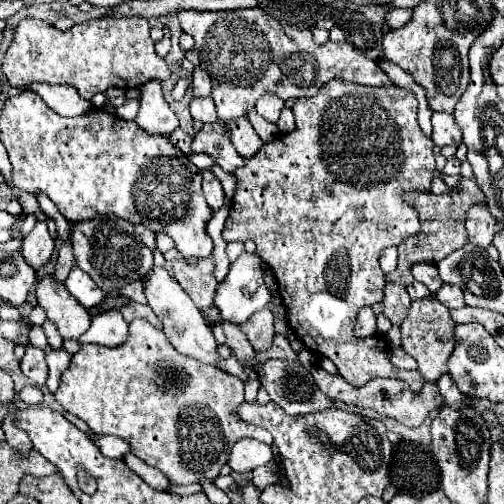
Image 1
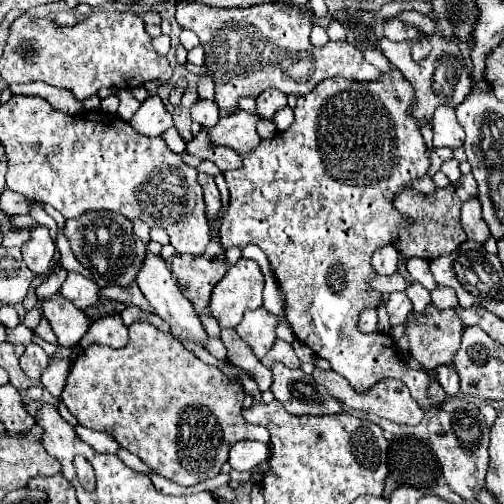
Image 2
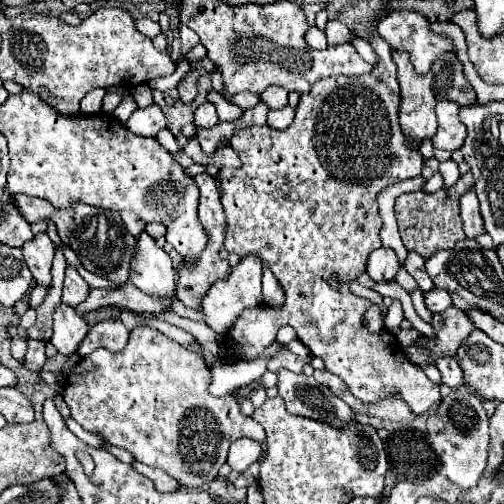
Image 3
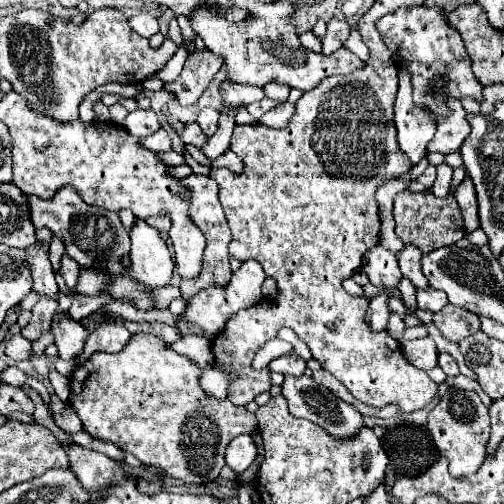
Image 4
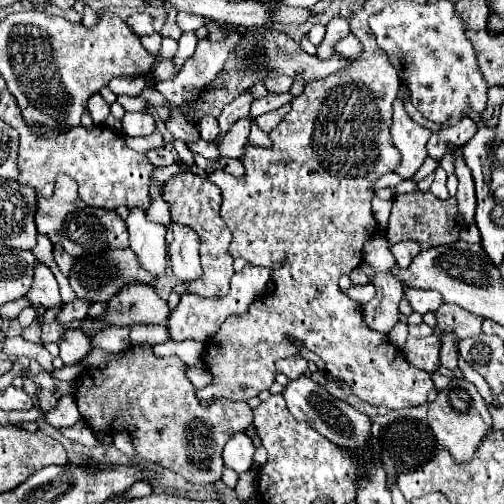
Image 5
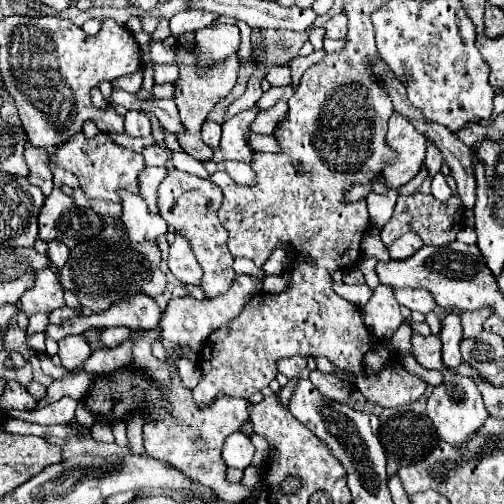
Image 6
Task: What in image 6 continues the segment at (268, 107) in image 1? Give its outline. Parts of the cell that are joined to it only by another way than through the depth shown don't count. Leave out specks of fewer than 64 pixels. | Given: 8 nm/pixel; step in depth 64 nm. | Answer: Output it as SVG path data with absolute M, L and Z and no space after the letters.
M280 64L280 66L272 66L266 74L266 80L272 84L272 86L288 86L292 80L290 80L290 68L286 64Z

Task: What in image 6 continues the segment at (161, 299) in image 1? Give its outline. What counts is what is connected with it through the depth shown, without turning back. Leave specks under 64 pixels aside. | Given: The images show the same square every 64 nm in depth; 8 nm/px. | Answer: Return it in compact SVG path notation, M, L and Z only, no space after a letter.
M124 190L120 192L120 198L122 198L122 222L132 242L158 240L160 234L166 234L168 230L166 222L160 216L150 214L142 196Z

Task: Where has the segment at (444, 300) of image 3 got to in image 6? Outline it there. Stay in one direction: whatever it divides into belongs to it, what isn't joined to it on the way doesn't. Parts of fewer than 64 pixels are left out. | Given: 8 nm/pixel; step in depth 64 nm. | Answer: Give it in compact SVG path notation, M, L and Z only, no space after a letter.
M402 288L396 290L396 300L400 306L406 306L408 310L418 310L418 312L430 312L436 308L436 302L432 298L432 294L424 292L424 290L410 290L410 288Z

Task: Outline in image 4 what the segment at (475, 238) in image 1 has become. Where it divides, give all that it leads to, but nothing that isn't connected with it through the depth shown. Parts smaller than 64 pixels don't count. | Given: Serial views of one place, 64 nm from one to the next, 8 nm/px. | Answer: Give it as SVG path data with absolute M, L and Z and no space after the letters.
M466 174L464 180L460 182L456 194L454 194L462 216L464 216L464 224L466 224L466 232L472 232L480 226L478 222L478 204L476 204L476 192L474 192L474 184L470 180L470 176Z

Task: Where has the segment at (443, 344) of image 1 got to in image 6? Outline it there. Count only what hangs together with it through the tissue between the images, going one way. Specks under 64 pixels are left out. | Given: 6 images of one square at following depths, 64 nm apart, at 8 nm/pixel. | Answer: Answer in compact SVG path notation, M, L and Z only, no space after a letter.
M450 308L448 312L460 314L462 326L464 326L464 338L474 338L474 336L478 336L482 332L482 324L492 314L492 308L482 308L480 312L460 312L456 308Z

